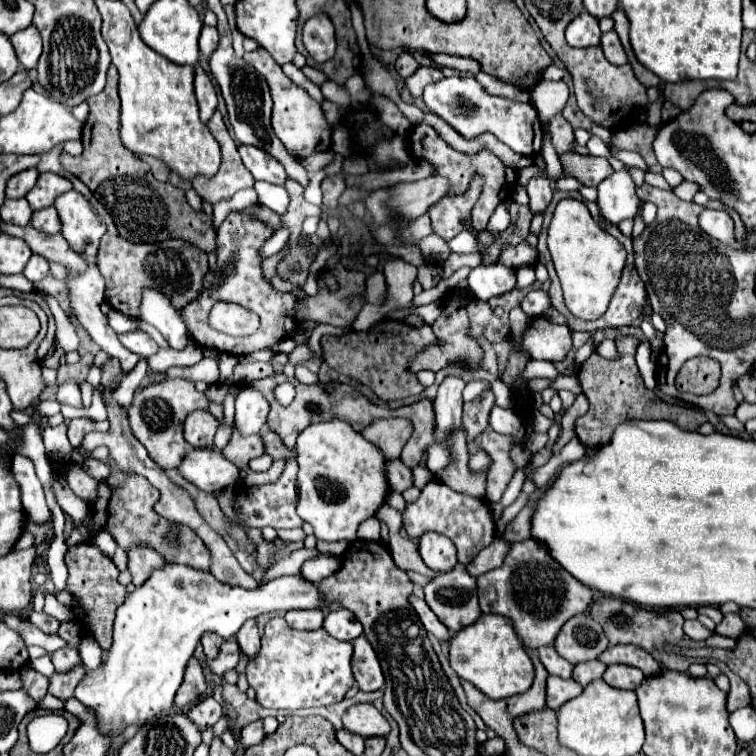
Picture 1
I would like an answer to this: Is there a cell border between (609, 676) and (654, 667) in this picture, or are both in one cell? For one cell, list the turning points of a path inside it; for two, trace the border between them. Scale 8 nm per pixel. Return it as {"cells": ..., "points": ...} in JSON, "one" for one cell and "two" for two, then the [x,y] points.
{"cells":"two","points":[[607,666],[621,664],[628,665],[629,667],[636,667],[645,674],[646,678]]}

